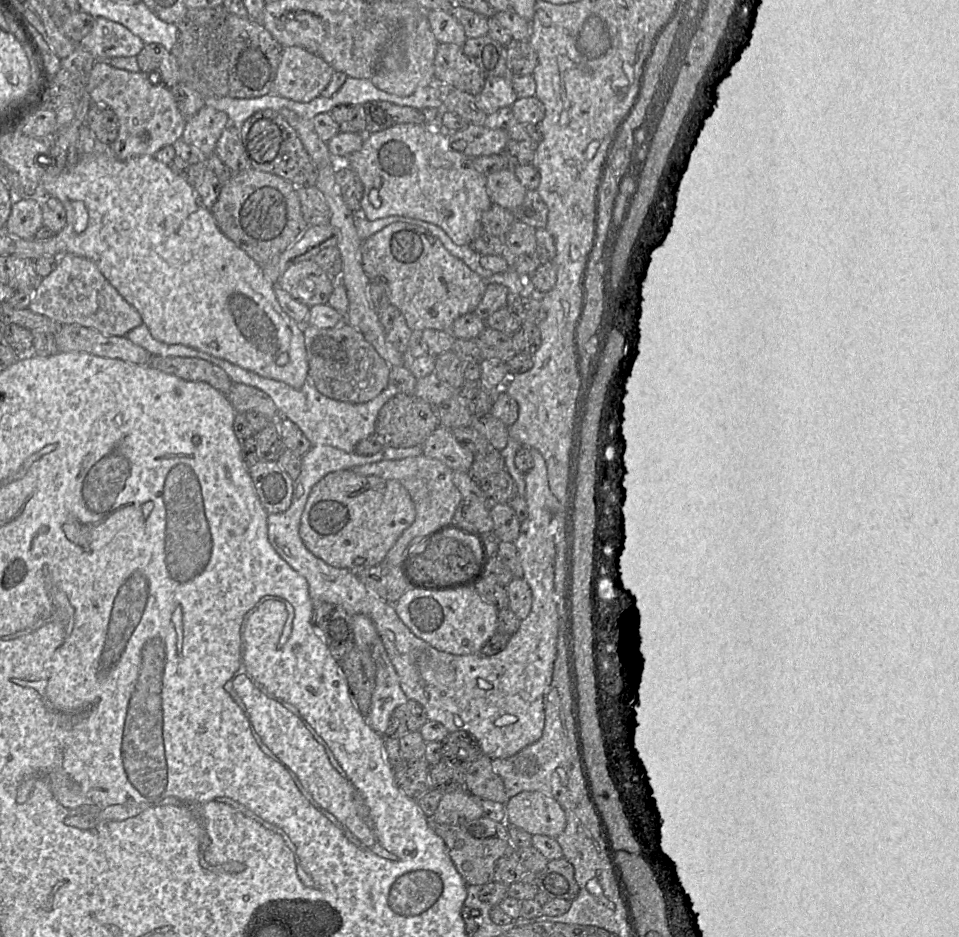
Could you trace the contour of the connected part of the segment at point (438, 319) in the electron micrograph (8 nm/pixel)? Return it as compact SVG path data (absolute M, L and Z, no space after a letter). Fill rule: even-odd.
M405 223L389 225L363 240L362 265L370 282L384 287L390 304L400 310L412 332L427 329L451 331L459 317L475 312L487 287L487 282L452 255L437 237L422 227Z

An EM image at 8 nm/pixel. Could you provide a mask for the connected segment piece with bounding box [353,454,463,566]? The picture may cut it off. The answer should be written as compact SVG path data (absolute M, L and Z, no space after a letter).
M424 454L401 460L383 460L361 465L353 468L353 470L363 476L377 476L397 480L407 489L415 504L415 520L397 539L384 560L394 566L400 564L413 538L423 536L454 518L456 509L463 500L460 491L453 482L453 471L441 461L427 457Z

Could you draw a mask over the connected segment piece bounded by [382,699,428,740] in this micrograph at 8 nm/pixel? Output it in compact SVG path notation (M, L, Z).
M408 699L399 705L391 714L385 737L400 739L405 734L419 731L427 721L424 708L418 702Z

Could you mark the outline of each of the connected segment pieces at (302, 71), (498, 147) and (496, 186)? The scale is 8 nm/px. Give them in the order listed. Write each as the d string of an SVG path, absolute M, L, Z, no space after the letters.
M284 47L273 84L273 93L295 102L308 103L319 97L334 73L321 57L301 47Z
M469 124L465 129L448 133L451 147L471 159L504 153L510 140L506 129Z
M512 168L488 174L487 190L493 204L509 211L517 210L527 191L525 186L517 179Z

